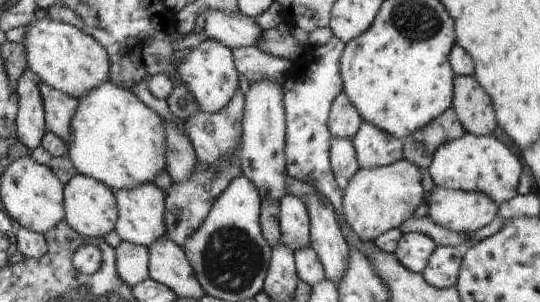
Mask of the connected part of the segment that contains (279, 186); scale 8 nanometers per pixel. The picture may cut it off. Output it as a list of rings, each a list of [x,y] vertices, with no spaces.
[[[258,81],[249,85],[245,96],[242,118],[242,135],[238,156],[240,169],[258,189],[261,199],[281,200],[286,195],[286,119],[283,104],[283,87],[272,81]]]

